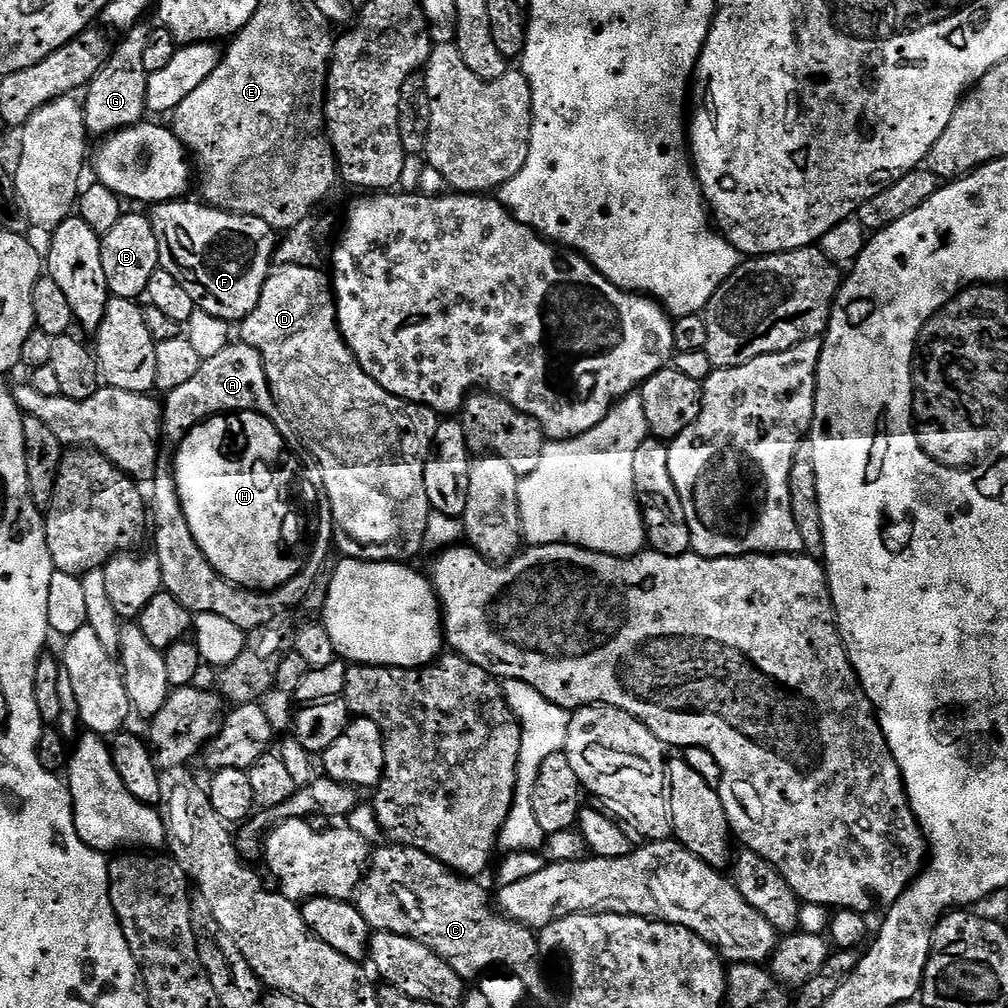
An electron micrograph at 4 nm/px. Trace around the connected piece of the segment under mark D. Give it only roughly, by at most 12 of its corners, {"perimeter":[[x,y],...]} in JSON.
{"perimeter":[[279,265],[239,339],[276,405],[393,400],[348,349],[320,268]]}

